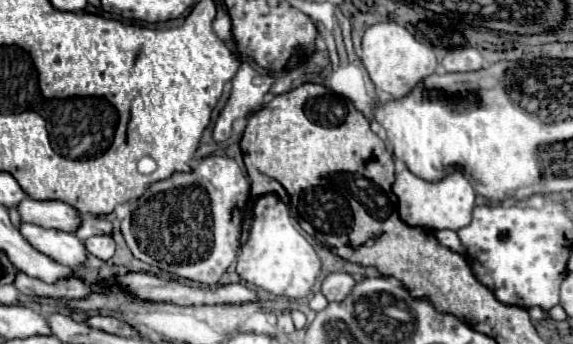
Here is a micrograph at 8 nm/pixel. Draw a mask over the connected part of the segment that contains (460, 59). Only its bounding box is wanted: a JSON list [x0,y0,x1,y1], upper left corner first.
[442,48,484,72]

